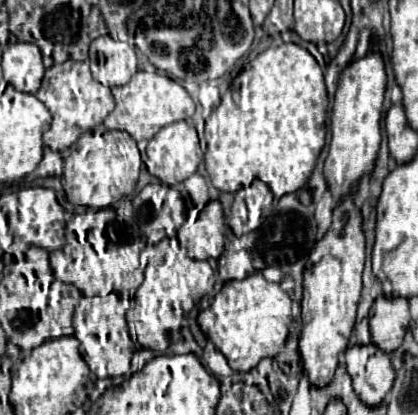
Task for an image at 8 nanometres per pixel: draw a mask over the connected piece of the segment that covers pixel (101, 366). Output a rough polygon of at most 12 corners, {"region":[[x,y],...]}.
{"region":[[82,297],[80,355],[100,379],[130,373],[130,299]]}

